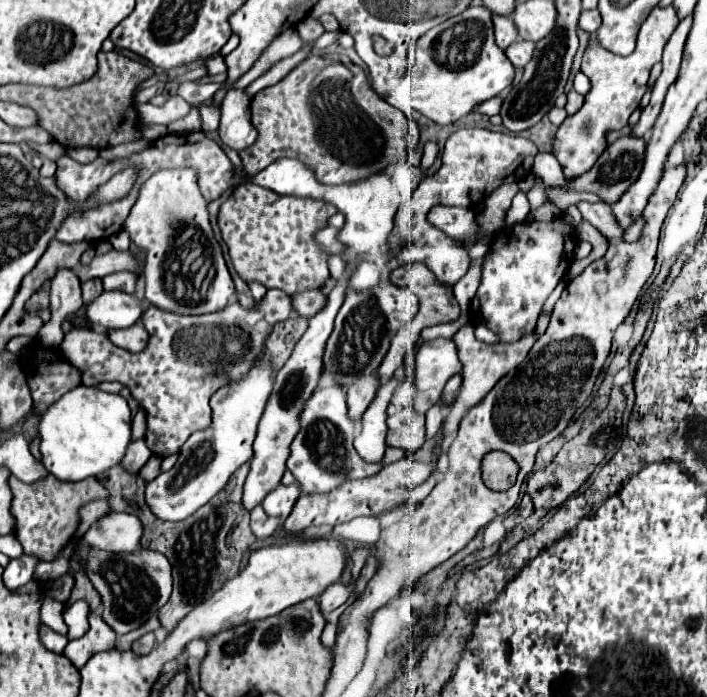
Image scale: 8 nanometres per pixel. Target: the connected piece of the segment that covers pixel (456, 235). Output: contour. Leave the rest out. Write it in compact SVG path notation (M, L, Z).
M436 206L428 212L428 222L442 232L446 232L454 240L474 242L476 240L476 224L472 208L452 208L452 206Z

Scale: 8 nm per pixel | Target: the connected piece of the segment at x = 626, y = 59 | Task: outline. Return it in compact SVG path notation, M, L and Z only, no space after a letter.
M672 6L654 8L650 16L644 20L644 24L640 26L636 50L630 56L616 56L600 48L600 44L596 44L596 34L590 36L588 48L584 50L584 58L582 58L582 72L590 78L590 84L592 84L590 92L586 94L582 108L562 122L552 142L552 154L558 158L566 178L576 178L588 172L608 146L606 134L628 126L630 114L636 110L636 106L644 96L650 70L662 58L664 44L670 40L678 22L680 20Z

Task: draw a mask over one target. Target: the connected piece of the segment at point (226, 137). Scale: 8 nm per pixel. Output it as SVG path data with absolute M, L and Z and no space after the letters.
M230 90L224 96L218 134L220 140L236 152L256 142L258 132L250 122L250 98L244 96L244 90Z

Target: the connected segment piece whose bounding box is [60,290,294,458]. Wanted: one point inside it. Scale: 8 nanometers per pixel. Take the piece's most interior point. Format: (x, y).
(188, 357)

